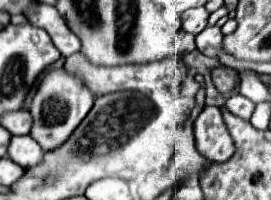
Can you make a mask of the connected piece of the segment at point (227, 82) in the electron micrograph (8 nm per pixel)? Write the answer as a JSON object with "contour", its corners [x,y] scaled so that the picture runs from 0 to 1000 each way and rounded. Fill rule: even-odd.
{"contour":[[[801,340],[801,350],[786,350],[786,410],[793,410],[793,430],[801,430],[808,460],[838,470],[875,420],[875,380],[845,370],[845,360],[815,350],[815,340]]]}

